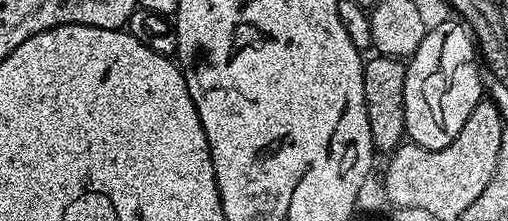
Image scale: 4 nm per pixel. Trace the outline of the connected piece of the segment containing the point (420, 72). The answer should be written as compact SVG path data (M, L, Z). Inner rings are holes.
M463 21L440 22L425 33L422 44L412 53L405 72L405 130L407 141L417 142L422 148L437 150L446 148L458 132L462 132L462 124L470 120L470 112L485 97L484 83L480 81L480 63L478 46L467 25Z

